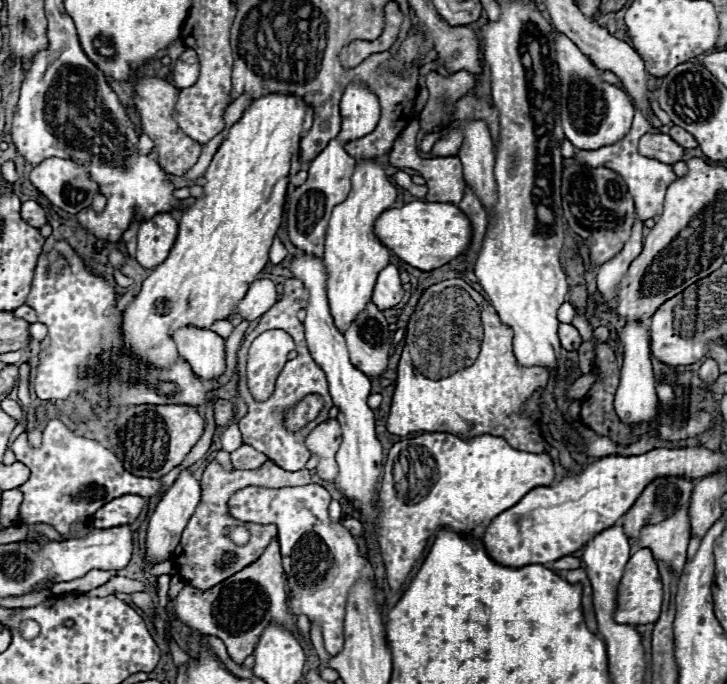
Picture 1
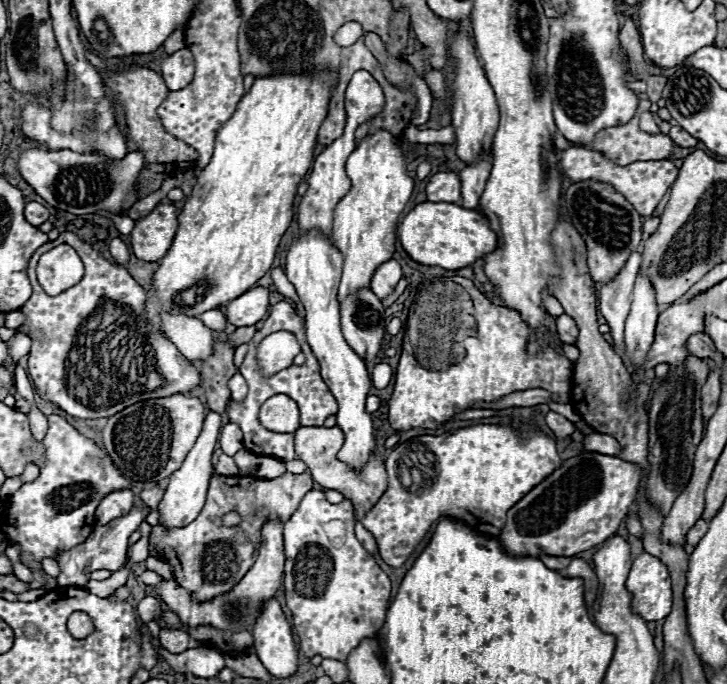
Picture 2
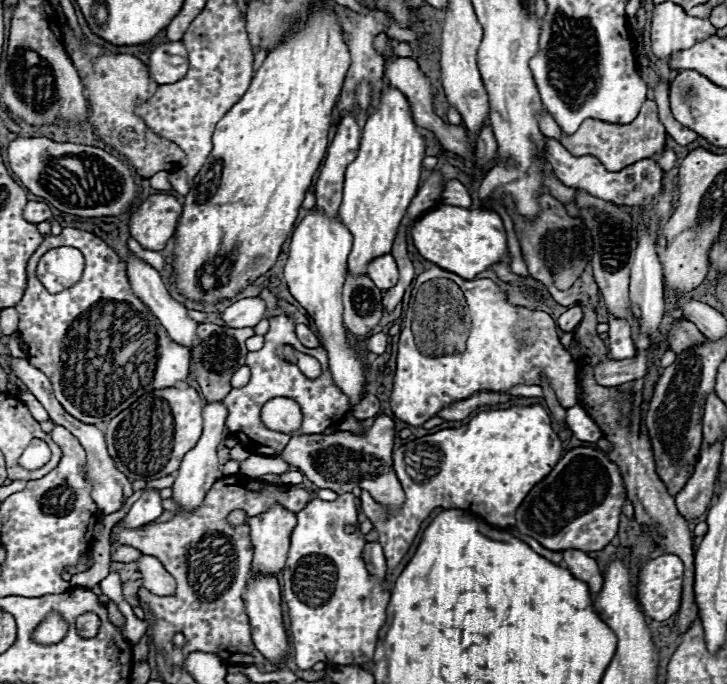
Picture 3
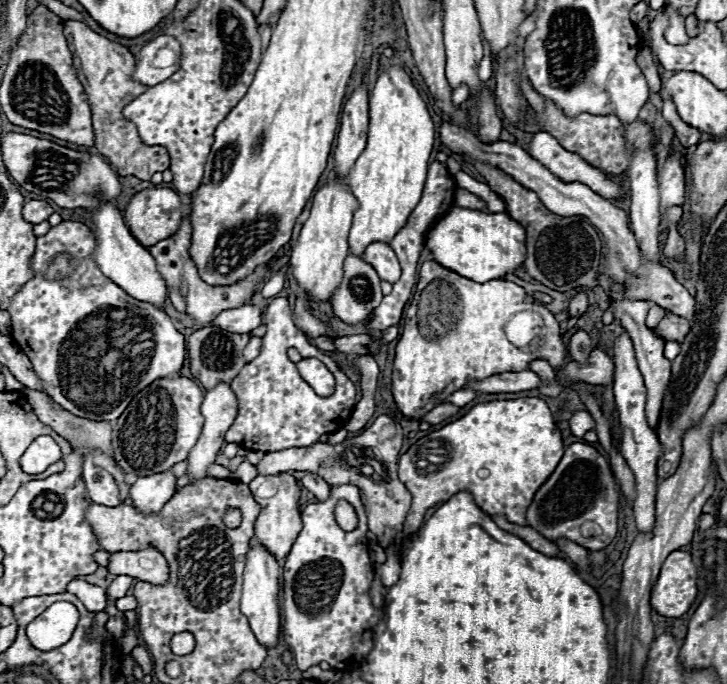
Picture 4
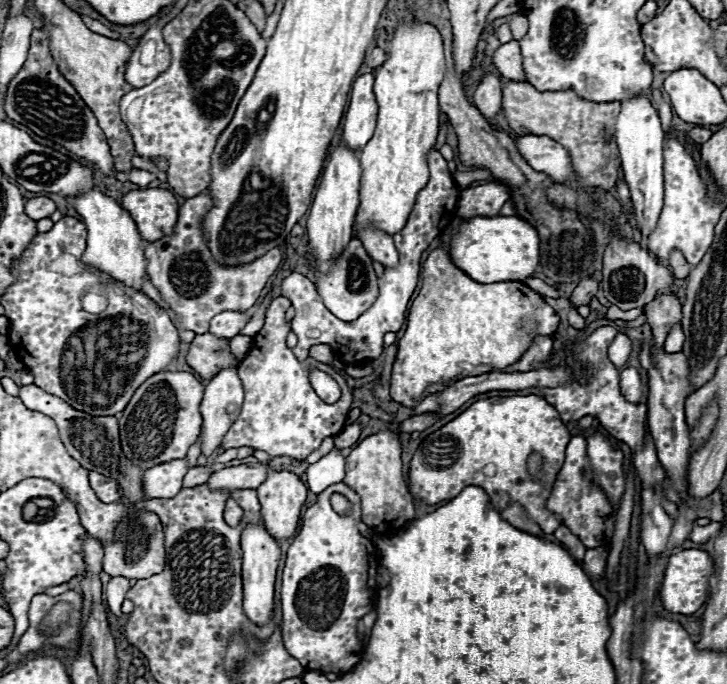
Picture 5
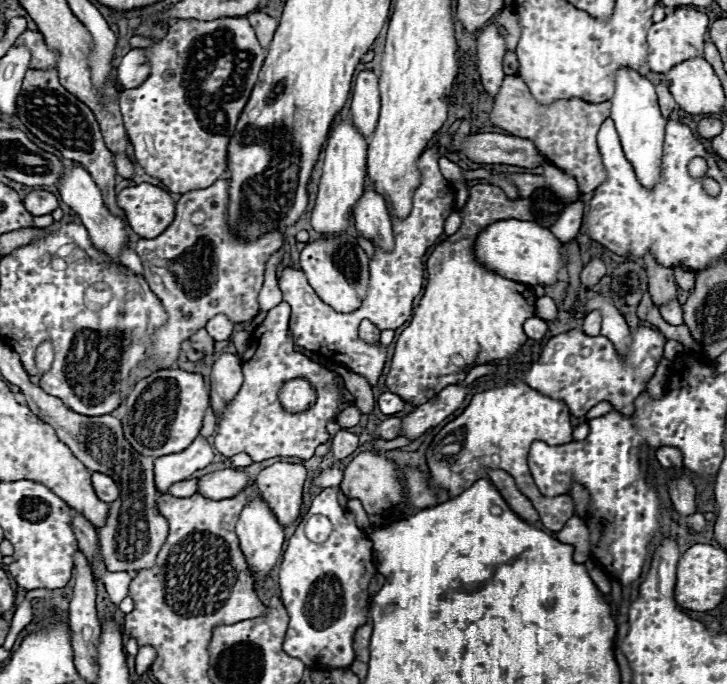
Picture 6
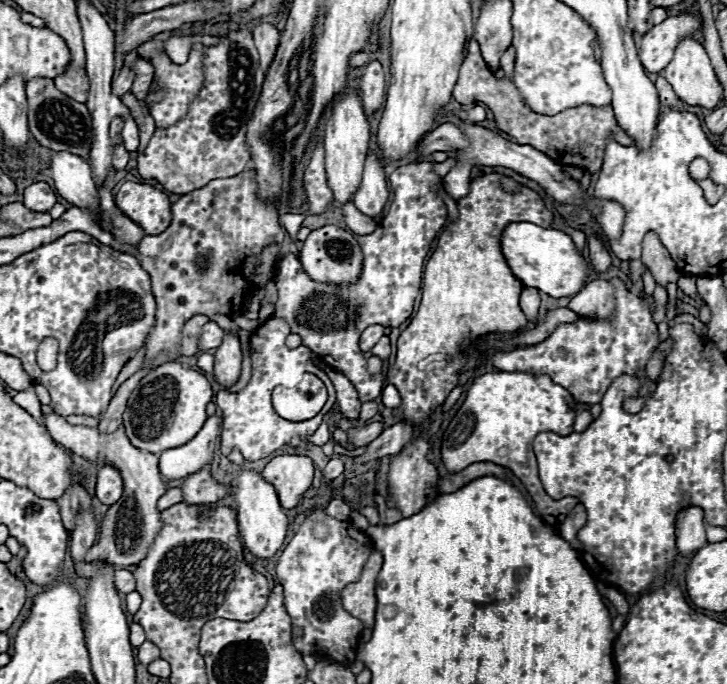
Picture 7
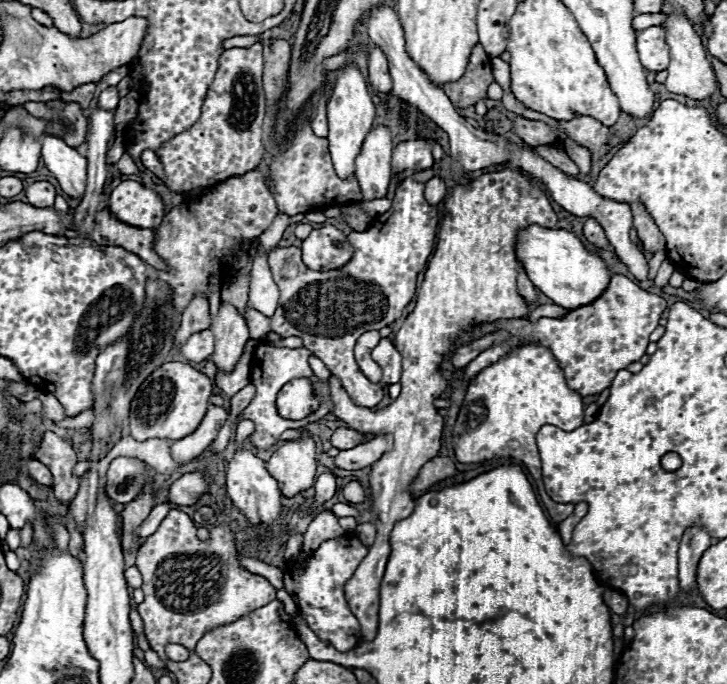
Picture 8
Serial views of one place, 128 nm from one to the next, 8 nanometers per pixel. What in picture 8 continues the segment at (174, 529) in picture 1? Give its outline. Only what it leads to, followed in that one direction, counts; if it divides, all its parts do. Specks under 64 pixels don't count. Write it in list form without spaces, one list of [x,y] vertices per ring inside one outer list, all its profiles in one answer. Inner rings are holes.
[[[222,302],[218,308],[218,314],[212,316],[212,328],[214,338],[216,338],[216,350],[212,354],[212,362],[220,368],[220,370],[234,370],[244,344],[250,340],[248,334],[248,326],[242,314],[238,314],[238,310],[228,304]]]

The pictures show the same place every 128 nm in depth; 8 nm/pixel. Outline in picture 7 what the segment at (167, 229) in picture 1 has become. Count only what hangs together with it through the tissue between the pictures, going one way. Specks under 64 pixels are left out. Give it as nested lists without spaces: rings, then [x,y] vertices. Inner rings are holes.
[[[126,182],[114,200],[122,214],[136,222],[146,234],[160,234],[170,226],[170,200],[154,186]]]

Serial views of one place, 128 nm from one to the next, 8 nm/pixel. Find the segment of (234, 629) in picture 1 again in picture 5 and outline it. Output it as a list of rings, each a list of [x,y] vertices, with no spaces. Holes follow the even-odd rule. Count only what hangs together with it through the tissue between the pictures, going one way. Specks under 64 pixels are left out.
[[[268,470],[266,480],[256,488],[262,504],[262,520],[268,532],[276,538],[290,538],[298,530],[300,510],[308,488],[288,470]],[[128,512],[112,540],[104,544],[104,572],[110,576],[124,574],[126,578],[150,578],[164,570],[164,532],[160,518],[152,512]]]

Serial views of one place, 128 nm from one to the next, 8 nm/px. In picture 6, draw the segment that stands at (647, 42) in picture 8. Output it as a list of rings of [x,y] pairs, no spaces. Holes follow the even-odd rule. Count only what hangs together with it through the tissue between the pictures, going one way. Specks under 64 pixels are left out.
[[[684,8],[674,10],[662,22],[652,24],[648,30],[648,58],[646,58],[650,70],[664,74],[672,66],[680,64],[682,60],[702,56],[702,46],[704,46],[704,38],[708,32],[708,24],[710,22],[708,22],[708,16],[704,12],[684,10]]]

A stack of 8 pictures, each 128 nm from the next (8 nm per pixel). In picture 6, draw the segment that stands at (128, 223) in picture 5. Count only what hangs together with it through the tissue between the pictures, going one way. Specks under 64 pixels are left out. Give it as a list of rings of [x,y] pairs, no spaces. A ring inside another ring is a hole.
[[[66,166],[66,172],[62,174],[60,182],[58,182],[58,190],[60,190],[60,198],[64,204],[68,204],[74,214],[80,218],[80,222],[86,226],[94,246],[102,252],[108,254],[108,258],[112,262],[118,262],[118,252],[122,250],[122,246],[128,246],[128,234],[126,234],[126,224],[124,220],[120,220],[118,216],[112,216],[110,210],[104,206],[102,194],[96,188],[94,180],[90,178],[88,170],[84,166]]]

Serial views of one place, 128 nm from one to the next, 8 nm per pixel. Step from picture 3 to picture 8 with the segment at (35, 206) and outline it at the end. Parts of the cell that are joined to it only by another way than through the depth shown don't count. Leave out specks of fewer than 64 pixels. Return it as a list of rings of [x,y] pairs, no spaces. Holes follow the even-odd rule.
[[[34,182],[32,186],[28,186],[26,190],[28,202],[36,208],[48,208],[54,206],[54,198],[56,198],[56,190],[50,182]]]

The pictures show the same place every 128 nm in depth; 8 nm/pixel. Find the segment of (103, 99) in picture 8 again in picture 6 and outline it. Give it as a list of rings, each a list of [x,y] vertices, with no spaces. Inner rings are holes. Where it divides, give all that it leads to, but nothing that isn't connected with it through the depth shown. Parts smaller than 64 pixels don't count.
[[[142,48],[142,50],[130,50],[122,58],[120,66],[116,68],[118,70],[118,82],[124,88],[136,88],[136,86],[140,86],[148,78],[150,64],[146,62],[144,52],[146,52],[146,48]]]

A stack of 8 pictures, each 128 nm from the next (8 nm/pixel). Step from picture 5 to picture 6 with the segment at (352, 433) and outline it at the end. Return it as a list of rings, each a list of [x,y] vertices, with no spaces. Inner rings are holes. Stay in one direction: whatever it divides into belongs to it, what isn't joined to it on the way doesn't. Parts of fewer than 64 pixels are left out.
[[[340,430],[332,438],[332,458],[334,460],[342,460],[342,458],[350,456],[356,448],[358,448],[358,436],[348,430]]]

